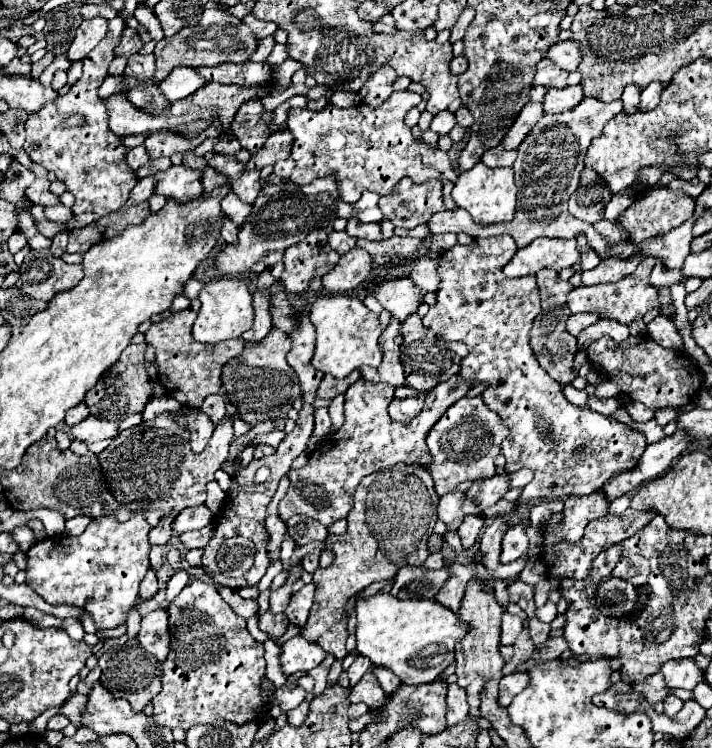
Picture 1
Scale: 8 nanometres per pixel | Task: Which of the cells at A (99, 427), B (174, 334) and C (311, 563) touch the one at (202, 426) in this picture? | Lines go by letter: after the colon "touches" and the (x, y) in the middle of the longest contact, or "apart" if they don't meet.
A: apart
B: touches (191, 407)
C: apart

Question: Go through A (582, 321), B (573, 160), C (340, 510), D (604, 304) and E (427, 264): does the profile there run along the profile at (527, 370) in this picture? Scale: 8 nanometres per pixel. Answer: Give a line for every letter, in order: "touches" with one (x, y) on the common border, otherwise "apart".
A: apart
B: touches (500, 234)
C: touches (465, 379)
D: apart
E: touches (437, 273)

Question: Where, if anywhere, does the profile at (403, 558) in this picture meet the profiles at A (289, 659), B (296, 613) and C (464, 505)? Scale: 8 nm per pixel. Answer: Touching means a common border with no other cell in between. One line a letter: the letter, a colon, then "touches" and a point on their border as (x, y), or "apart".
A: touches (314, 641)
B: touches (312, 604)
C: touches (436, 511)

